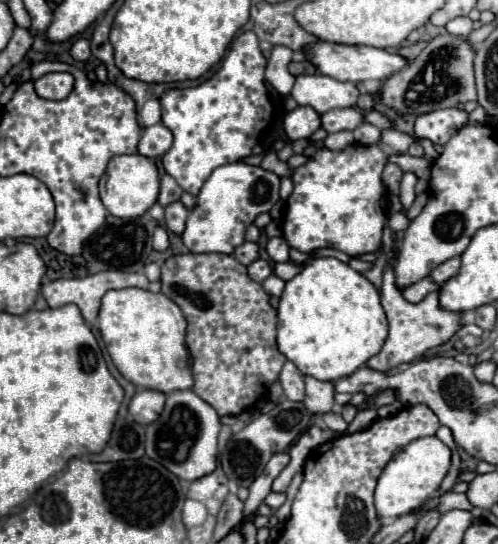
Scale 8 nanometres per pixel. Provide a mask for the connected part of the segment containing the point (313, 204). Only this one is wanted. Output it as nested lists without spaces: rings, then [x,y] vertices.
[[[348,145],[340,151],[326,147],[316,153],[292,173],[294,191],[286,201],[286,217],[282,221],[282,233],[290,247],[298,251],[314,251],[322,247],[334,247],[350,257],[372,253],[382,243],[382,229],[386,225],[386,189],[382,183],[382,171],[388,165],[388,155],[380,145]]]

